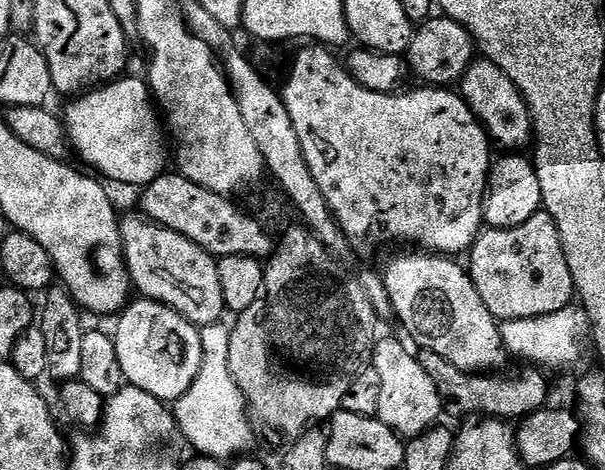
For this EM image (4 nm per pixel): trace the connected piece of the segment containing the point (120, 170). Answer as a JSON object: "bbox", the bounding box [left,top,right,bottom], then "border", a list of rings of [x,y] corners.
{"bbox":[62,77,170,189],"border":[[[121,77],[73,98],[69,102],[72,104],[62,111],[62,118],[71,150],[75,154],[77,151],[81,161],[89,163],[97,176],[143,189],[165,174],[170,151],[164,148],[166,131],[147,82],[128,78]]]}

